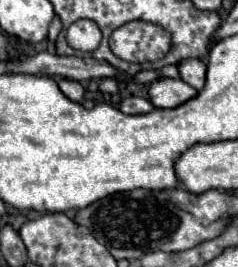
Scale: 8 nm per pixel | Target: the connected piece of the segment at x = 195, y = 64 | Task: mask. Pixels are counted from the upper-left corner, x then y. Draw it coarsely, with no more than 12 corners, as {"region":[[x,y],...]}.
{"region":[[200,59],[178,65],[180,79],[194,89],[206,83],[206,63]]}

